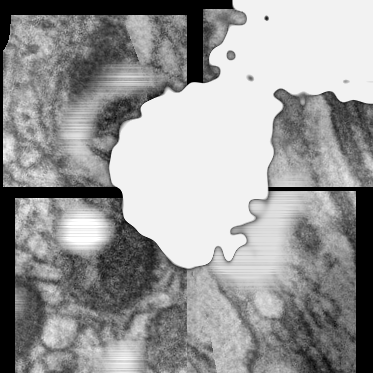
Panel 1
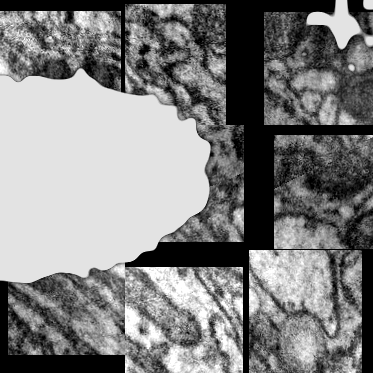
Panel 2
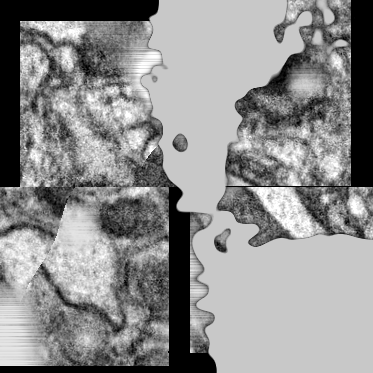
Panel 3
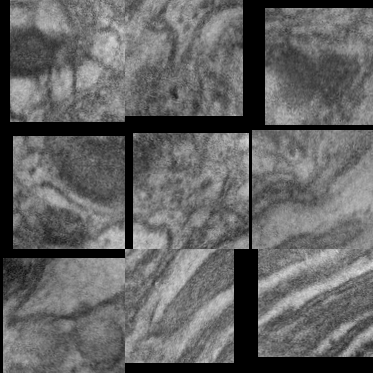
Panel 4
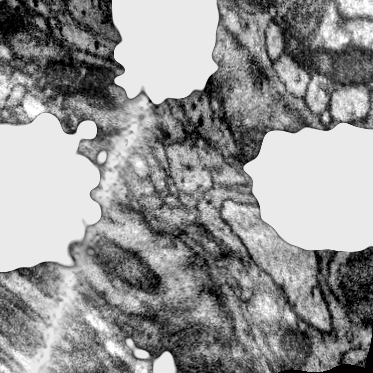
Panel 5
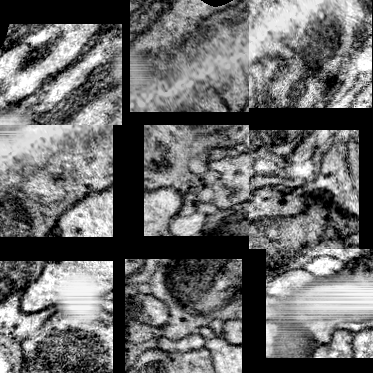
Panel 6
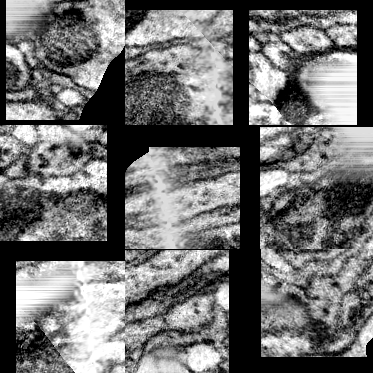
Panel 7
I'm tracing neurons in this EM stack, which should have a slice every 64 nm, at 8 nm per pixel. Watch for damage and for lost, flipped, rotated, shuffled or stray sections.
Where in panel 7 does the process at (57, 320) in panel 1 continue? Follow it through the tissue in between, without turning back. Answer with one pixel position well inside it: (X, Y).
(270, 82)

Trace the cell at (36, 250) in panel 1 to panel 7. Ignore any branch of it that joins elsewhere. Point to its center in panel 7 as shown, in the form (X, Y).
(307, 40)

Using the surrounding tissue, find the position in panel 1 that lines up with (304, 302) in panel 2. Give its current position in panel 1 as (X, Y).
(240, 361)

